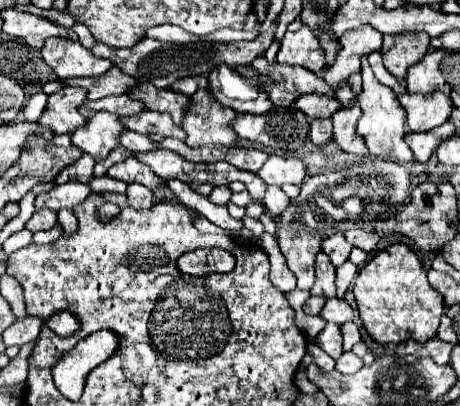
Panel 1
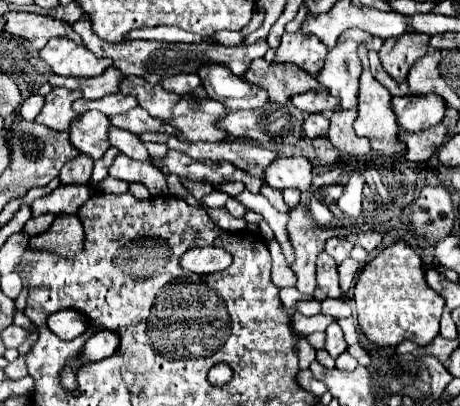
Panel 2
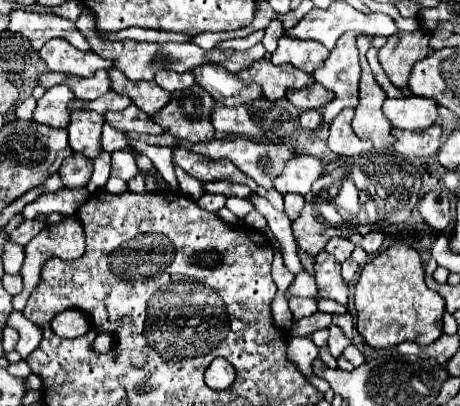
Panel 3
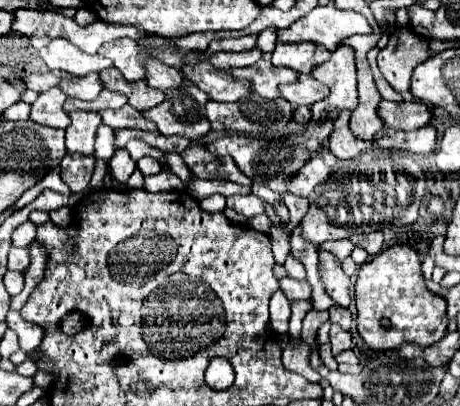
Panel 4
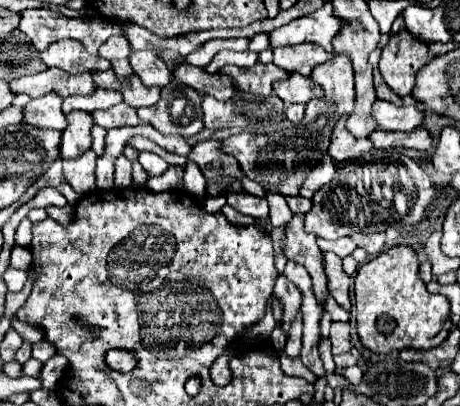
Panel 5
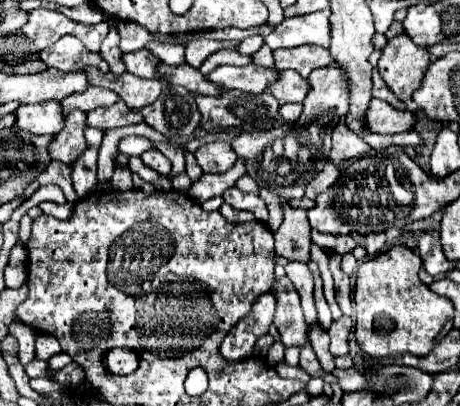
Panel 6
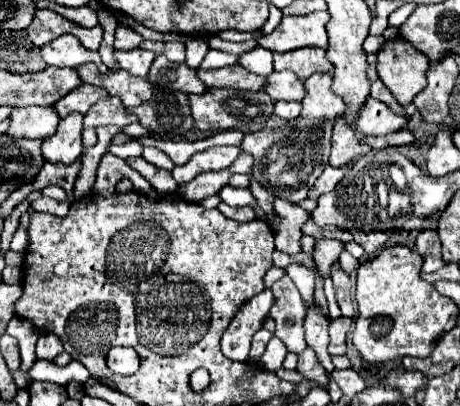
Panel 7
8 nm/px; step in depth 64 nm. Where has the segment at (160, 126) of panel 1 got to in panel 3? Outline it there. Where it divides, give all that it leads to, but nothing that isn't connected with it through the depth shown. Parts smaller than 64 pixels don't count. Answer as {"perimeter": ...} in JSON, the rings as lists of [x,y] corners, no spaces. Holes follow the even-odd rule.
{"perimeter":[[[134,104],[122,112],[106,112],[106,122],[122,132],[148,132],[148,134],[162,134],[160,128],[146,112],[140,112]]]}

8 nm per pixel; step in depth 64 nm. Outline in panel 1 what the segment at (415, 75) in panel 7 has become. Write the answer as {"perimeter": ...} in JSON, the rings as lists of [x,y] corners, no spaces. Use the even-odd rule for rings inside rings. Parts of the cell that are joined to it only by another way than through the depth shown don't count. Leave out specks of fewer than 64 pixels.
{"perimeter":[[[402,32],[400,36],[384,36],[382,56],[384,66],[390,74],[394,74],[398,80],[406,76],[406,70],[420,62],[420,58],[428,52],[430,36],[424,36],[424,32]]]}

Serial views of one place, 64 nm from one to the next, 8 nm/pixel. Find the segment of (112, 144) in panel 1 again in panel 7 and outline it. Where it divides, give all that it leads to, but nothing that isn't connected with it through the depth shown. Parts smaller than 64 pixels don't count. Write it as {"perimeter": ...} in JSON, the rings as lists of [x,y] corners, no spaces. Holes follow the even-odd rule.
{"perimeter":[[[72,112],[60,120],[54,136],[46,138],[42,144],[42,154],[48,162],[72,164],[82,152],[82,114]]]}

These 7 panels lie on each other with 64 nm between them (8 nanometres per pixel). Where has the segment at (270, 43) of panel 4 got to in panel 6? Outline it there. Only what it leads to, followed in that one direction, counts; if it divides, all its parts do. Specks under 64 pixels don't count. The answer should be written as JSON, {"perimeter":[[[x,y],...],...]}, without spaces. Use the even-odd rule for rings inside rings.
{"perimeter":[[[250,36],[244,42],[240,42],[240,48],[238,50],[240,50],[240,54],[252,56],[254,52],[258,52],[262,48],[262,44],[264,44],[264,38],[262,36]]]}

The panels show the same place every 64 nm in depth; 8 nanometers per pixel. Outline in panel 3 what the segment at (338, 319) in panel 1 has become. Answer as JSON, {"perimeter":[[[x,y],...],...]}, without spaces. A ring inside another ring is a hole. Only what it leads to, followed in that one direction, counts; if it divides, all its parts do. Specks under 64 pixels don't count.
{"perimeter":[[[318,300],[318,310],[320,312],[328,312],[328,314],[346,314],[348,308],[330,300]]]}

